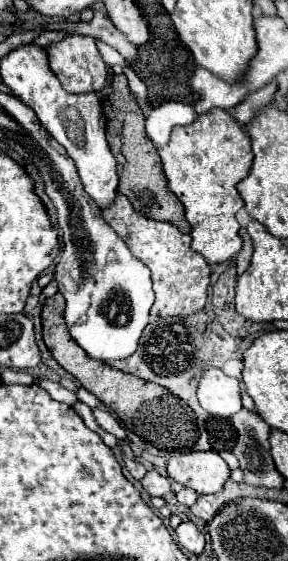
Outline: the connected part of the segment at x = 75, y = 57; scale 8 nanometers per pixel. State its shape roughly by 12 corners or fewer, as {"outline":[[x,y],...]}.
{"outline":[[93,37],[47,47],[49,69],[69,93],[99,91],[107,67]]}

